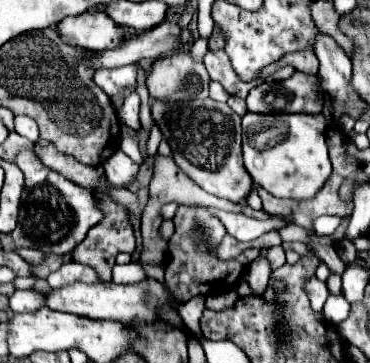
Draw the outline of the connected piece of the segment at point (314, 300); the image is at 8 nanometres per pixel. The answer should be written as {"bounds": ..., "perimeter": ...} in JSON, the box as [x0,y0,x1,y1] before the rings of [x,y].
{"bounds":[305,278,329,312],"perimeter":[[[311,278],[311,280],[305,284],[305,288],[307,288],[307,294],[309,294],[311,308],[315,308],[315,312],[321,312],[325,300],[329,298],[327,284],[325,284],[325,282],[319,282],[317,278]]]}

